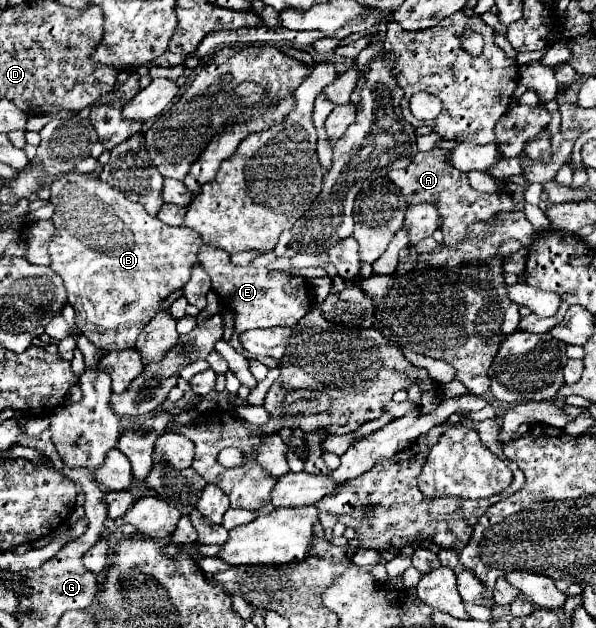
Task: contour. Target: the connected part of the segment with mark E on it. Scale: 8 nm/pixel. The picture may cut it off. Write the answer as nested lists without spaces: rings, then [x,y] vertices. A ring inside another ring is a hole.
[[[203,245],[199,251],[199,261],[203,269],[209,273],[213,289],[223,299],[225,307],[233,311],[235,317],[235,335],[229,343],[237,341],[237,335],[255,329],[255,327],[293,327],[309,309],[311,309],[311,297],[309,297],[309,283],[303,277],[291,277],[283,271],[269,271],[267,267],[237,267],[231,263],[229,253],[217,247]]]

